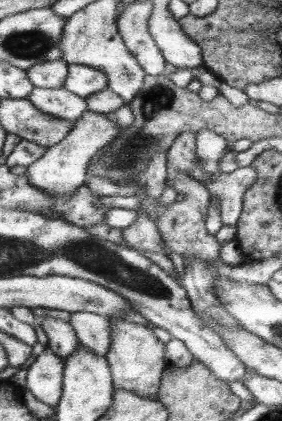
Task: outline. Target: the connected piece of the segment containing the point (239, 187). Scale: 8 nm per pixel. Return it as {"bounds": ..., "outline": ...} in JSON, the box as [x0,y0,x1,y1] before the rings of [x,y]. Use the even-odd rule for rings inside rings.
{"bounds":[187,165,256,227],"outline":[[[195,165],[192,170],[187,170],[187,173],[192,176],[192,180],[206,188],[210,198],[217,202],[221,223],[234,227],[242,208],[242,195],[252,187],[256,178],[254,169],[248,165],[236,167],[228,174],[209,174]]]}

